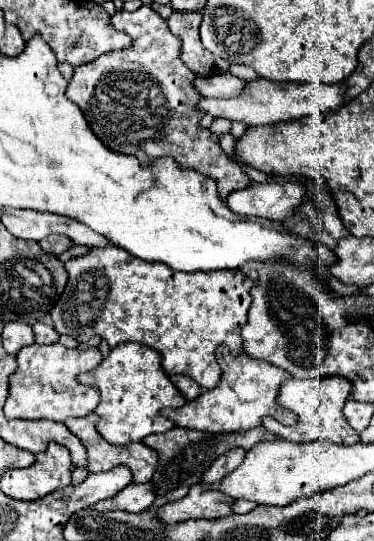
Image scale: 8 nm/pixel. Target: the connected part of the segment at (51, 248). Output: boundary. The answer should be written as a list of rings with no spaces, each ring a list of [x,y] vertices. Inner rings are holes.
[[[50,234],[44,240],[40,240],[38,244],[42,246],[42,250],[46,250],[46,252],[50,252],[54,256],[58,256],[58,254],[62,254],[62,252],[66,252],[66,250],[70,250],[74,246],[74,242],[62,238],[62,234]]]

